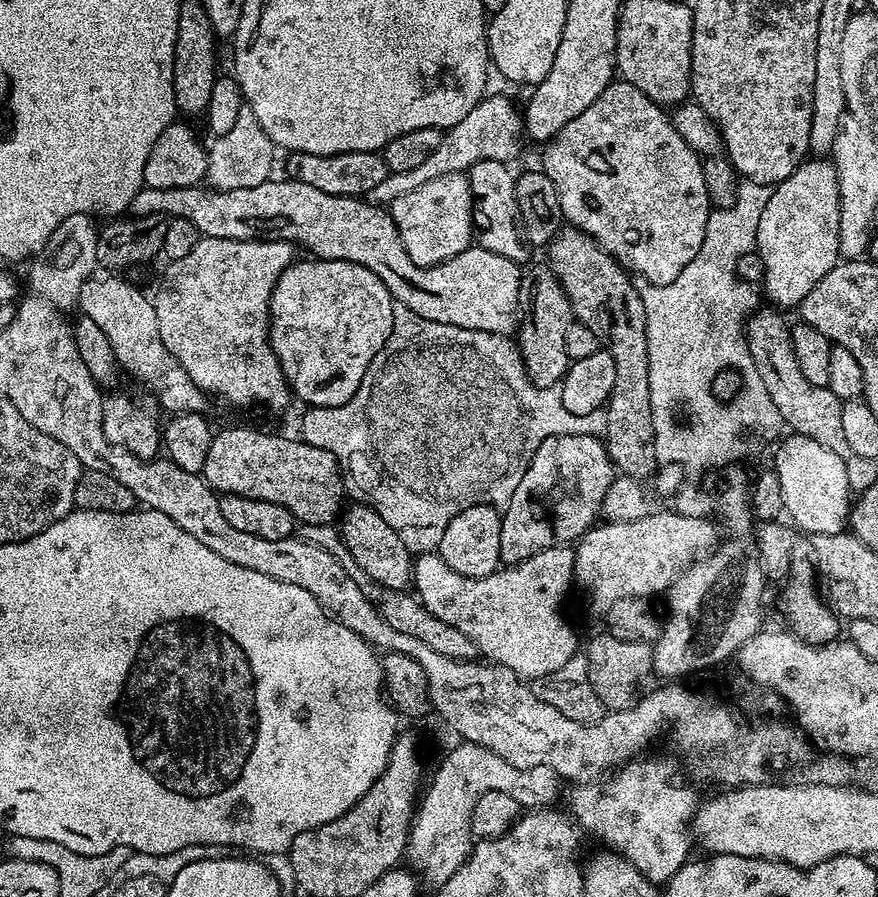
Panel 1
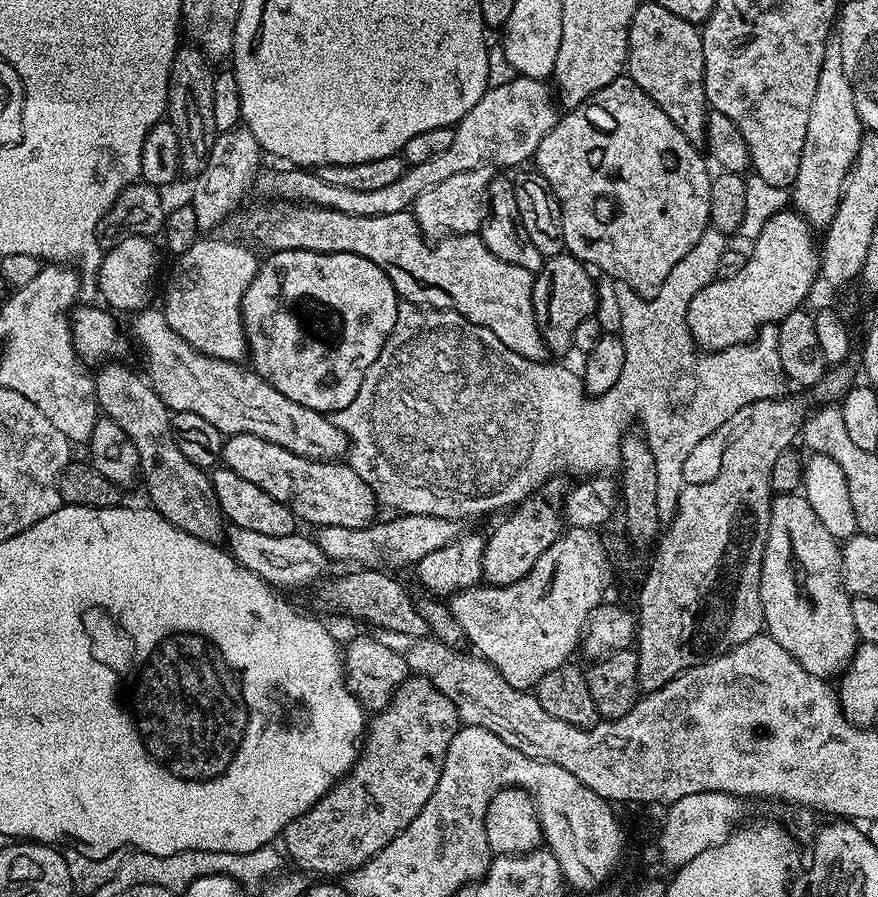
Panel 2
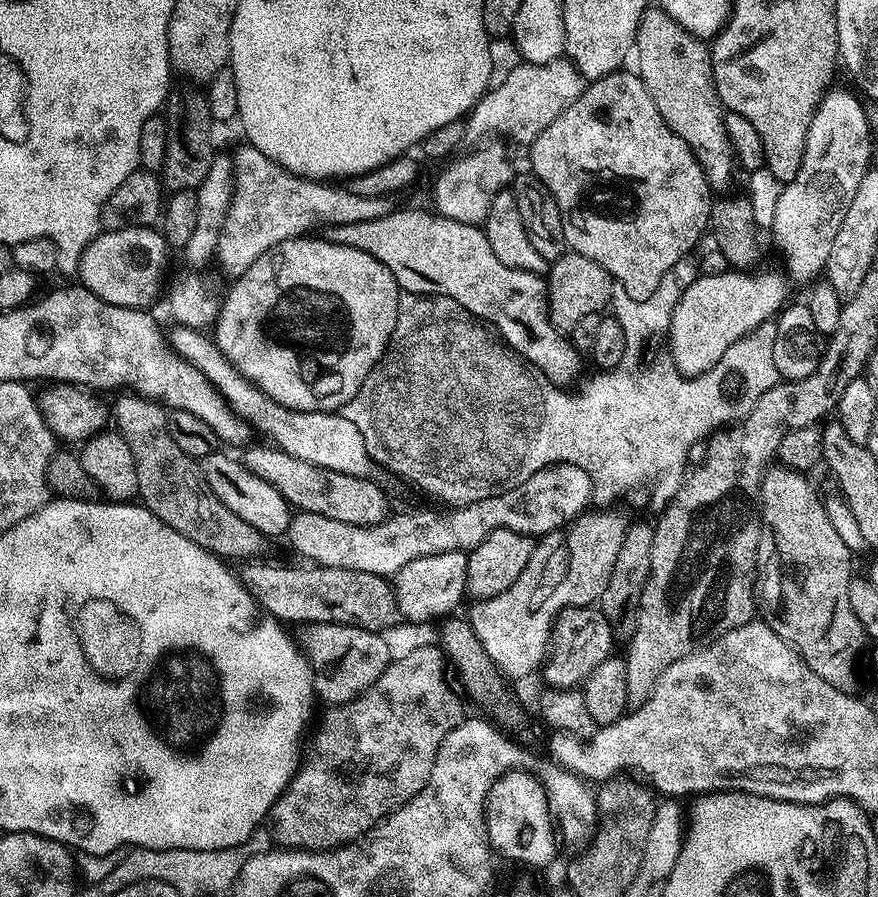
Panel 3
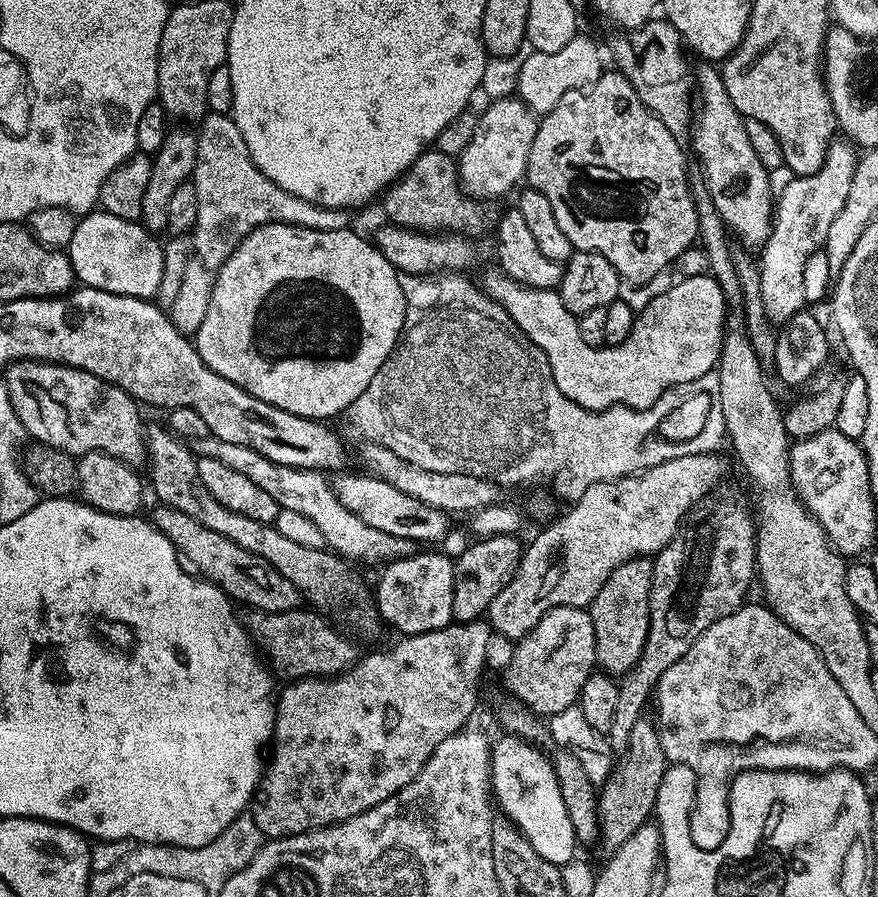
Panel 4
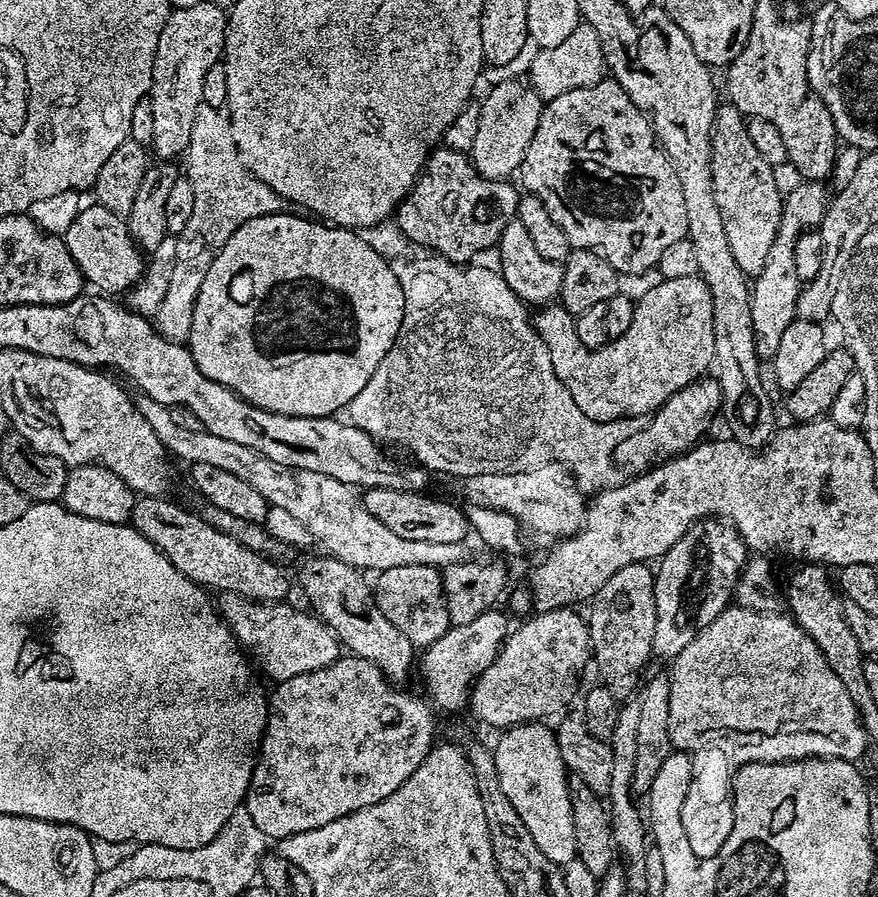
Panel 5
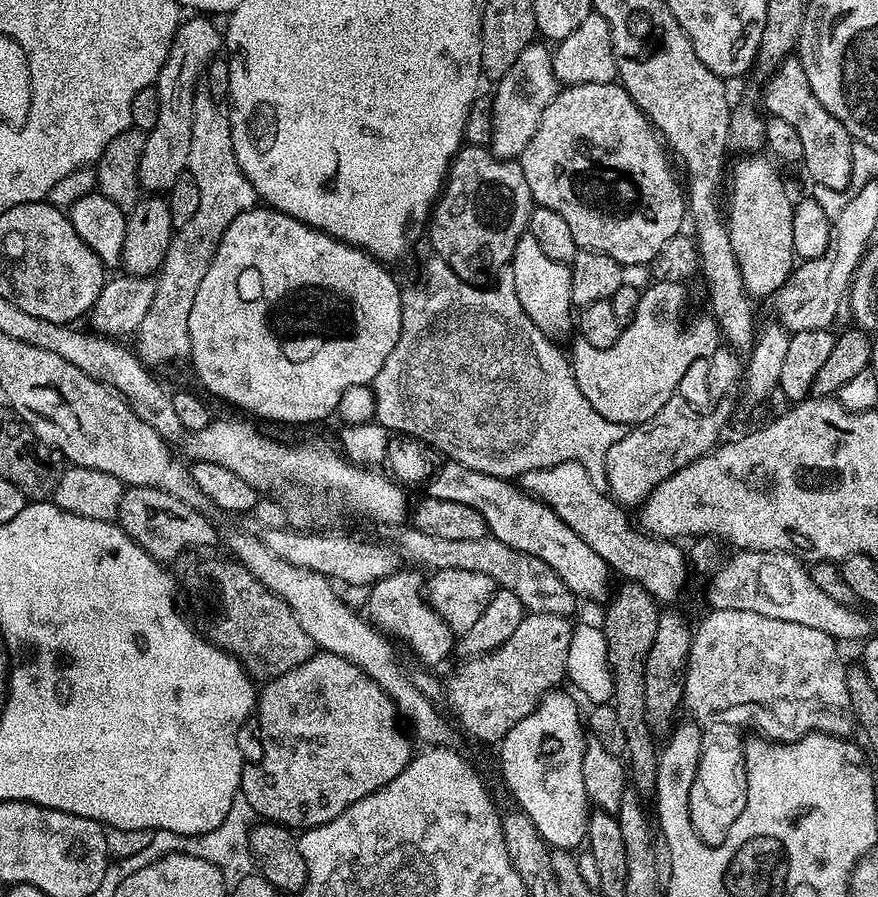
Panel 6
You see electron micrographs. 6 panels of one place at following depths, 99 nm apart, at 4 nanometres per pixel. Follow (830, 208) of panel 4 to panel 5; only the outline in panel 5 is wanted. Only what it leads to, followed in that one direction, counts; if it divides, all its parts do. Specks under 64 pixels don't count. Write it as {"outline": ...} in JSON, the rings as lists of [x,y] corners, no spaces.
{"outline":[[[805,182],[794,190],[794,194],[784,197],[784,209],[774,238],[774,246],[770,248],[770,258],[760,275],[755,277],[752,289],[752,305],[750,318],[754,318],[754,334],[756,335],[756,352],[761,358],[776,355],[778,344],[782,342],[782,333],[792,320],[797,319],[796,303],[800,297],[802,282],[794,270],[794,254],[798,238],[809,226],[819,225],[830,203],[830,192],[820,182]]]}

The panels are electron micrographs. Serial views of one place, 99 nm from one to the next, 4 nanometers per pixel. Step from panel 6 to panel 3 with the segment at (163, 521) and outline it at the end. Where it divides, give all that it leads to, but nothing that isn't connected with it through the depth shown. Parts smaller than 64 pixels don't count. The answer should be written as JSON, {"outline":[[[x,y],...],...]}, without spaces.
{"outline":[[[244,562],[239,565],[238,577],[240,583],[243,584],[249,594],[256,600],[257,604],[268,612],[274,619],[281,622],[287,622],[289,625],[296,624],[295,626],[303,626],[305,624],[353,624],[362,630],[370,630],[371,632],[383,633],[384,628],[392,628],[396,624],[396,620],[401,619],[400,611],[396,605],[396,593],[393,585],[389,583],[385,577],[378,574],[366,574],[362,570],[342,570],[341,568],[321,568],[319,566],[304,566],[308,568],[279,568],[276,564],[256,564],[260,562]]]}

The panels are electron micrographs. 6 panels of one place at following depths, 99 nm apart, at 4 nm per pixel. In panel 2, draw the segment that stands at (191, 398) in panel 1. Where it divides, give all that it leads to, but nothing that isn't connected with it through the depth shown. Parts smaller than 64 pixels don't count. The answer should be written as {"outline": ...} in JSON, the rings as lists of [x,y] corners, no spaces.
{"outline":[[[147,306],[145,308],[142,308],[140,311],[137,311],[135,313],[135,315],[133,315],[131,317],[131,320],[133,319],[132,320],[132,336],[133,337],[131,336],[131,339],[134,341],[134,344],[135,344],[134,339],[136,339],[136,344],[138,347],[140,347],[141,354],[144,355],[144,368],[145,369],[143,368],[143,371],[146,373],[146,379],[147,379],[148,383],[151,384],[152,389],[158,394],[158,398],[162,398],[162,402],[166,405],[166,407],[168,407],[169,410],[171,410],[172,412],[193,412],[194,414],[202,414],[202,418],[206,418],[206,422],[210,422],[210,426],[214,426],[225,437],[237,436],[238,434],[254,434],[258,438],[266,438],[266,442],[274,442],[274,446],[282,446],[283,448],[285,448],[286,450],[290,450],[294,454],[298,454],[299,456],[304,456],[307,460],[339,461],[341,459],[341,457],[343,457],[345,455],[345,453],[347,453],[348,435],[345,434],[342,431],[342,429],[339,428],[339,426],[337,424],[333,423],[333,421],[327,415],[325,415],[325,413],[319,412],[318,410],[310,410],[310,406],[298,406],[298,402],[290,402],[290,398],[286,398],[286,394],[278,394],[278,390],[274,390],[274,386],[270,386],[269,384],[267,384],[266,381],[264,381],[261,378],[261,376],[256,375],[255,371],[249,370],[247,367],[245,367],[246,369],[240,368],[240,367],[244,367],[244,366],[241,366],[239,363],[233,362],[231,360],[215,360],[214,358],[210,358],[206,354],[202,354],[198,350],[194,350],[194,346],[190,346],[188,343],[185,342],[185,340],[183,338],[181,338],[181,336],[179,336],[178,334],[174,334],[174,330],[170,330],[170,326],[166,322],[166,318],[164,317],[163,311],[161,311],[161,309],[159,307],[156,307],[156,308],[154,308],[154,307],[155,306]]]}

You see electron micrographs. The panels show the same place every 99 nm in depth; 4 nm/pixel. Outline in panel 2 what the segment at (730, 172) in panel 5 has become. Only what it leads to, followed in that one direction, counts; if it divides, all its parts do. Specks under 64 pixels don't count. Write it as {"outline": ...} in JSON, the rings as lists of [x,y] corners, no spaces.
{"outline":[[[642,2],[634,10],[634,18],[628,27],[628,63],[626,65],[626,75],[644,91],[653,102],[660,107],[686,134],[690,143],[700,146],[704,142],[704,127],[708,121],[708,99],[704,89],[704,59],[702,58],[702,38],[701,29],[697,25],[691,24],[686,18],[678,18],[666,6],[658,6],[655,2]]]}

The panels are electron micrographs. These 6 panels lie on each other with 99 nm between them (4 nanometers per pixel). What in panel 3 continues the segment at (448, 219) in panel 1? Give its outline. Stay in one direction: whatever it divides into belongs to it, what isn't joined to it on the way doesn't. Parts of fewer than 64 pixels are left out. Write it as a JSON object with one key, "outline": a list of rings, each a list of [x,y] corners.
{"outline":[[[500,144],[480,148],[477,152],[470,153],[469,156],[459,156],[457,155],[447,165],[449,168],[436,180],[434,208],[439,215],[446,218],[454,218],[458,222],[480,226],[483,225],[486,214],[490,210],[490,202],[494,202],[494,198],[511,185],[514,179],[512,164],[508,161],[507,150]]]}

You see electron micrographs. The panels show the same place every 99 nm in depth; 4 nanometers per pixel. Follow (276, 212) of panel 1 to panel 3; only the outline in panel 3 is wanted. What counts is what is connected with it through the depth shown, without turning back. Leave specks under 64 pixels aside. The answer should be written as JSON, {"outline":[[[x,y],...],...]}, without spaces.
{"outline":[[[404,208],[401,212],[390,210],[382,218],[370,222],[327,229],[326,236],[336,244],[354,246],[370,254],[370,258],[378,258],[378,262],[394,274],[396,285],[404,292],[454,298],[454,302],[470,310],[470,314],[491,325],[505,344],[538,366],[538,370],[557,386],[568,386],[579,374],[577,345],[548,316],[545,277],[526,270],[514,270],[514,266],[501,262],[494,250],[490,250],[483,227],[458,222],[432,210],[423,212],[420,208]]]}

